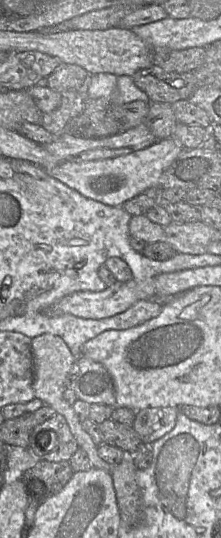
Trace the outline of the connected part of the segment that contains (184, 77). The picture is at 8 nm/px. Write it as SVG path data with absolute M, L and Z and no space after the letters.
M156 66L138 70L132 78L151 103L172 104L188 99L200 87L193 72L170 73Z

